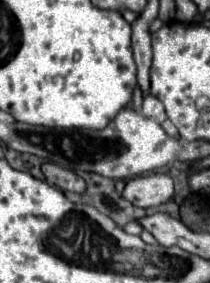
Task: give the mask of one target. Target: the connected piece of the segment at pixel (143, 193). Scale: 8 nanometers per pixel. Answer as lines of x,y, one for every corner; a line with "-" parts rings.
150,173
142,177
134,177
126,183
122,193
136,207
156,207
166,203
174,195
174,181
166,173

